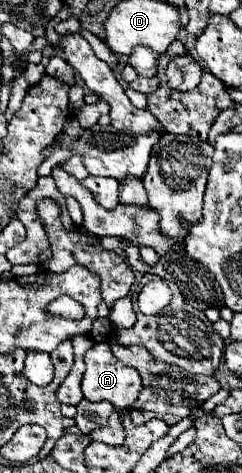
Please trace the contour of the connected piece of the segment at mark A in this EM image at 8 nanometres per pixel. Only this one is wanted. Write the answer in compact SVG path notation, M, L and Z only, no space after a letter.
M94 343L94 347L88 349L84 355L84 363L86 363L86 371L82 377L84 399L88 399L88 401L110 401L118 409L130 409L134 405L138 393L142 391L142 379L134 367L124 365L122 361L118 361L112 355L108 343Z

